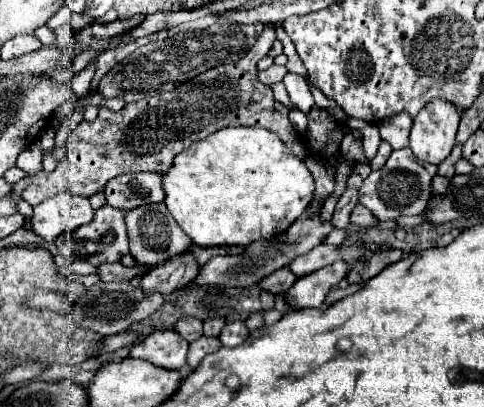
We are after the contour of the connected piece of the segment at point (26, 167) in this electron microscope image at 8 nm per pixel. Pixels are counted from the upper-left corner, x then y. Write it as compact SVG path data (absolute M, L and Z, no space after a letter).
M38 145L26 147L26 151L22 151L22 155L18 155L16 165L26 173L34 173L34 171L42 169L42 149Z

